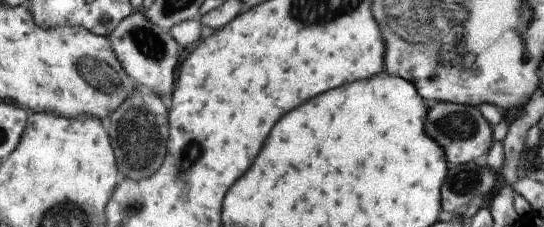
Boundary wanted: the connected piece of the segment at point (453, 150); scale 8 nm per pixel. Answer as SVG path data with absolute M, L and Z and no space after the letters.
M437 102L427 108L425 134L429 134L429 138L433 138L437 144L441 144L445 148L445 158L453 166L471 164L473 160L483 158L493 144L493 128L479 114L479 108L447 104L447 102L443 102L443 104Z

